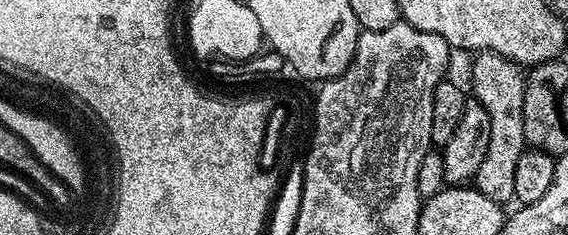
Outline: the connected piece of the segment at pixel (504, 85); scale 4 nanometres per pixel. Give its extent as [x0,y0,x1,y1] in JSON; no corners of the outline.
[470,52,527,206]

